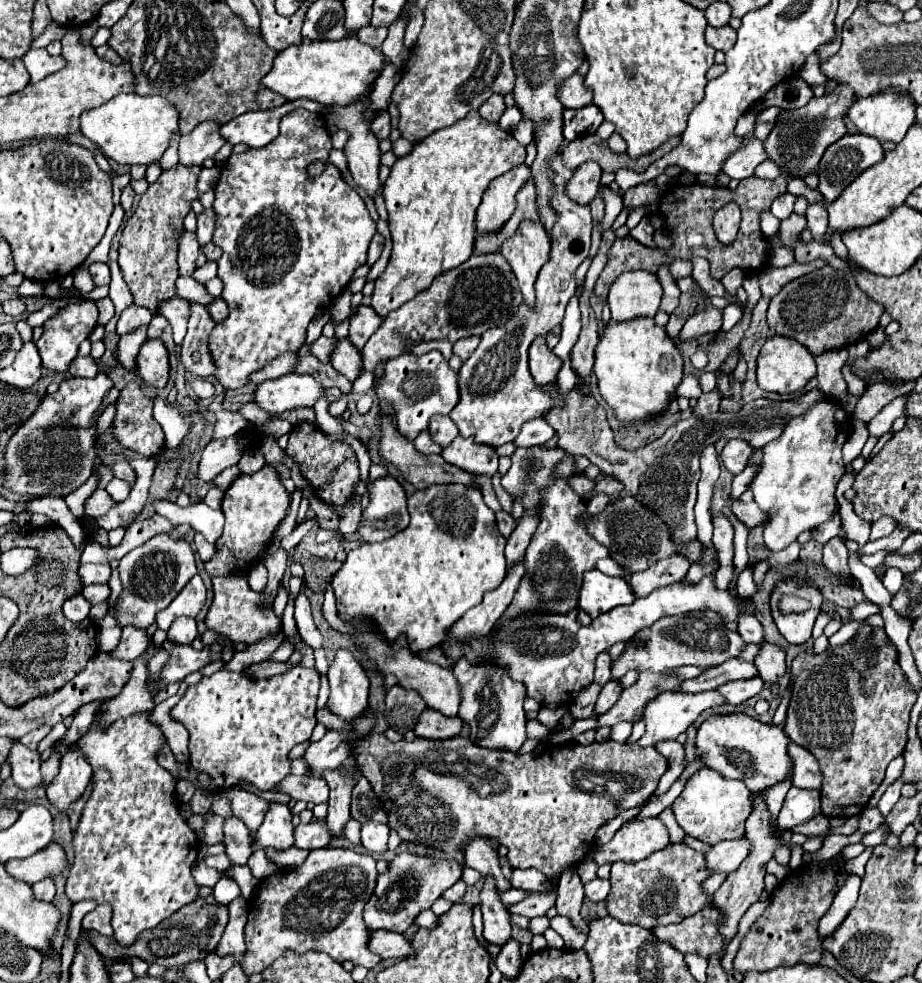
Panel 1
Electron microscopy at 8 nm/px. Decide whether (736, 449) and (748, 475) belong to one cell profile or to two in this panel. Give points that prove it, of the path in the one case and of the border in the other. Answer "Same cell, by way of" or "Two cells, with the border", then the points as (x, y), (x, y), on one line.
Two cells, with the border (734, 475), (740, 474), (747, 467), (749, 458), (753, 455), (754, 449)

